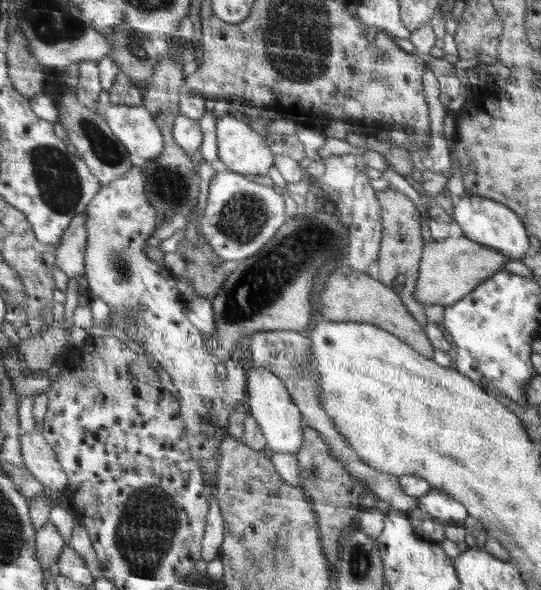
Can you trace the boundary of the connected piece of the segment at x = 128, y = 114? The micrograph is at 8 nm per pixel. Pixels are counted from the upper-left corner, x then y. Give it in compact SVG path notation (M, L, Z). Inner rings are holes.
M109 105L103 113L112 133L132 155L152 160L162 152L162 132L143 105Z

